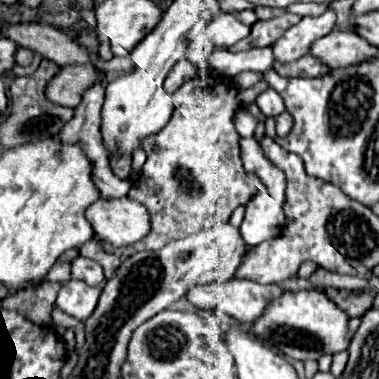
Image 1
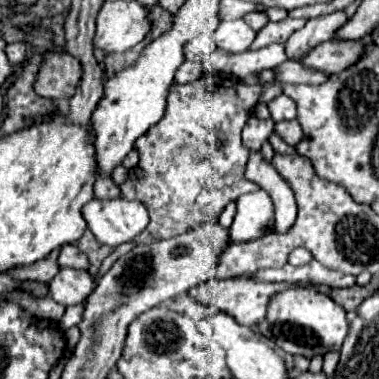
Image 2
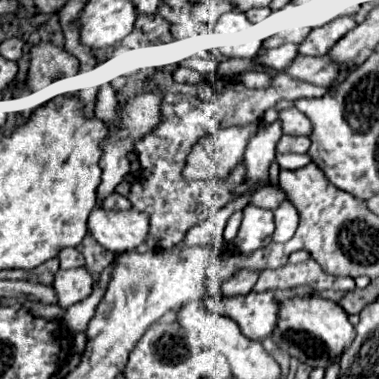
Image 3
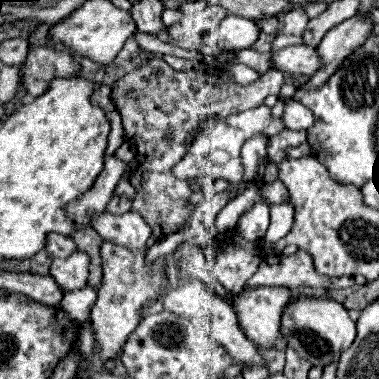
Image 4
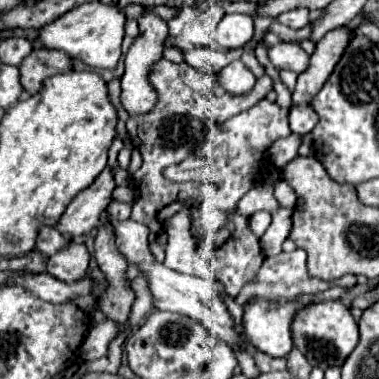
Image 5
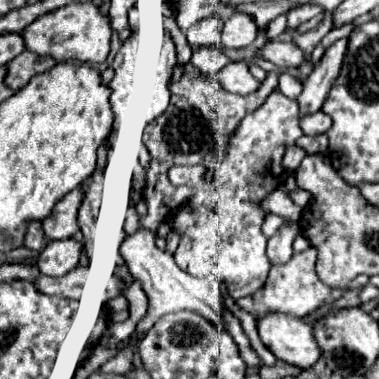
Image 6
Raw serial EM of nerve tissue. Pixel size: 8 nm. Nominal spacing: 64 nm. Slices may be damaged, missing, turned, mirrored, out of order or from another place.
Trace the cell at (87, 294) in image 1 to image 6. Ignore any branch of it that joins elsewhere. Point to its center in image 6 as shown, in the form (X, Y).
(59, 257)

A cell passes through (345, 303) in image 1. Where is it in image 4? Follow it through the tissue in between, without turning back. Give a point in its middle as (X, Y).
(371, 291)

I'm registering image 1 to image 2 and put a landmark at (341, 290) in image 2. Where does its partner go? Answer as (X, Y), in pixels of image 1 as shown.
(348, 295)

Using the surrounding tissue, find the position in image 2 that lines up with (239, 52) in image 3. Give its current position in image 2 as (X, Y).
(237, 46)

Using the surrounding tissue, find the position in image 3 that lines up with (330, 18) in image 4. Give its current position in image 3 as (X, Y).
(335, 29)

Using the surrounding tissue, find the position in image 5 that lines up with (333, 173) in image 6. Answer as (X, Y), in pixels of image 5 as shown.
(323, 171)

